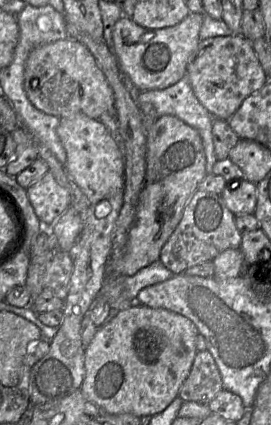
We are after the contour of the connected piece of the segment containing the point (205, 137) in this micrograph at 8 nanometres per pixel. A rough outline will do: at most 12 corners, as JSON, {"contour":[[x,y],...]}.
{"contour":[[186,73],[165,89],[139,92],[158,117],[172,115],[197,130],[206,174],[217,158],[215,118],[194,95]]}

